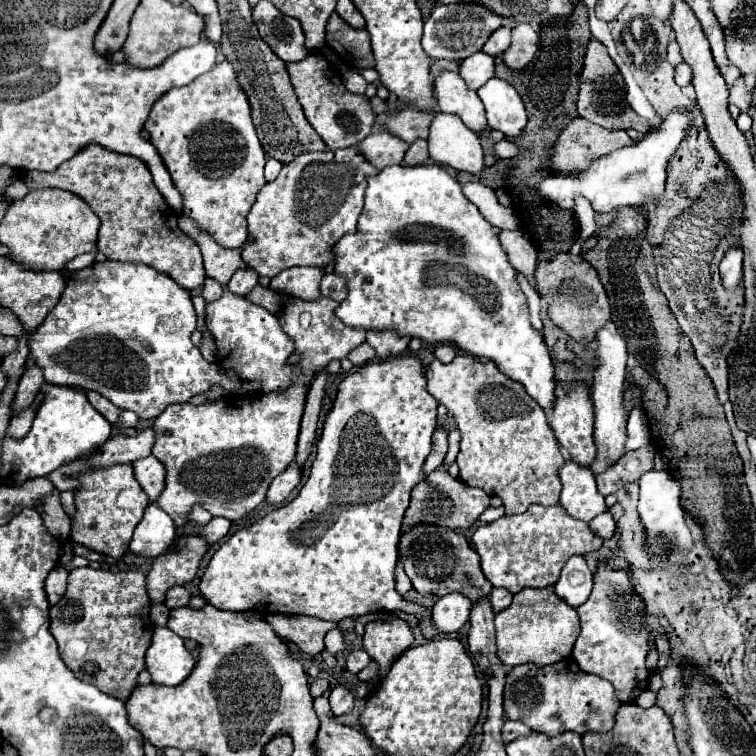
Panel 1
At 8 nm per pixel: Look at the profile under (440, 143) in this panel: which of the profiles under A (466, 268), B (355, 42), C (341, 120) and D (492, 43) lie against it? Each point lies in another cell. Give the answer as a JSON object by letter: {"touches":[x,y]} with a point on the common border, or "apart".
{"A":{"touches":[439,163]},"B":"apart","C":"apart","D":"apart"}

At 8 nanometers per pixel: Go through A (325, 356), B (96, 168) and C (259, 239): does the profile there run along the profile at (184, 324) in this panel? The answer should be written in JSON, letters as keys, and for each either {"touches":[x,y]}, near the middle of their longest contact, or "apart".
{"A":{"touches":[168,406]},"B":{"touches":[154,268]},"C":"apart"}

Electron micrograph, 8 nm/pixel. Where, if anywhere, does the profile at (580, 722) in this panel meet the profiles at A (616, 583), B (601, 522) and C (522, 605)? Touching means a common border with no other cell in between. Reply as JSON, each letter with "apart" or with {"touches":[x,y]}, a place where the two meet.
{"A":{"touches":[598,676]},"B":"apart","C":{"touches":[538,665]}}

